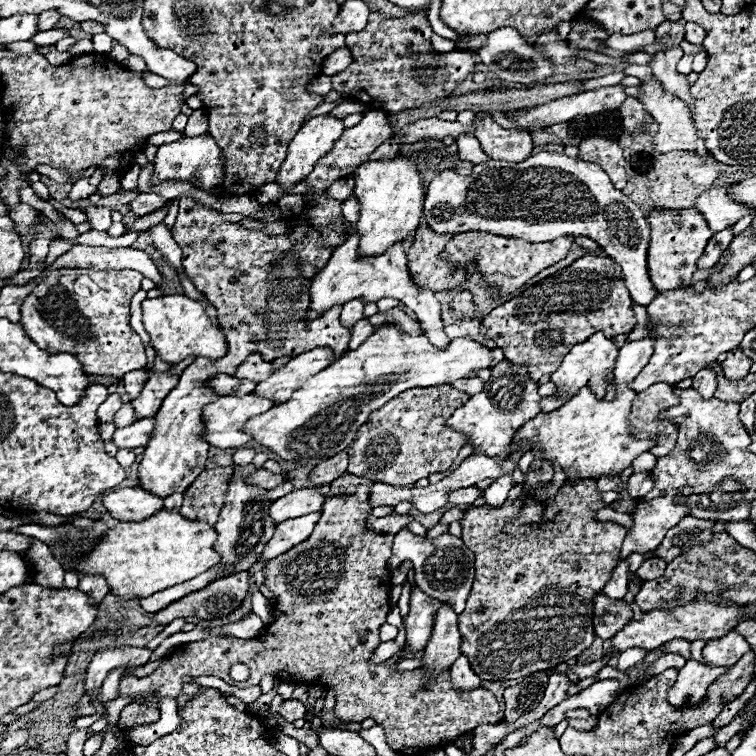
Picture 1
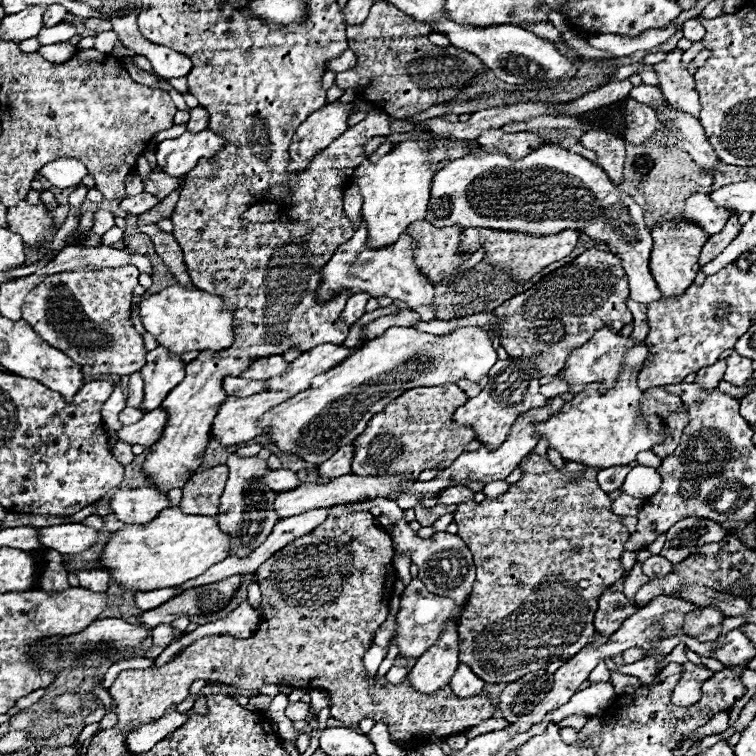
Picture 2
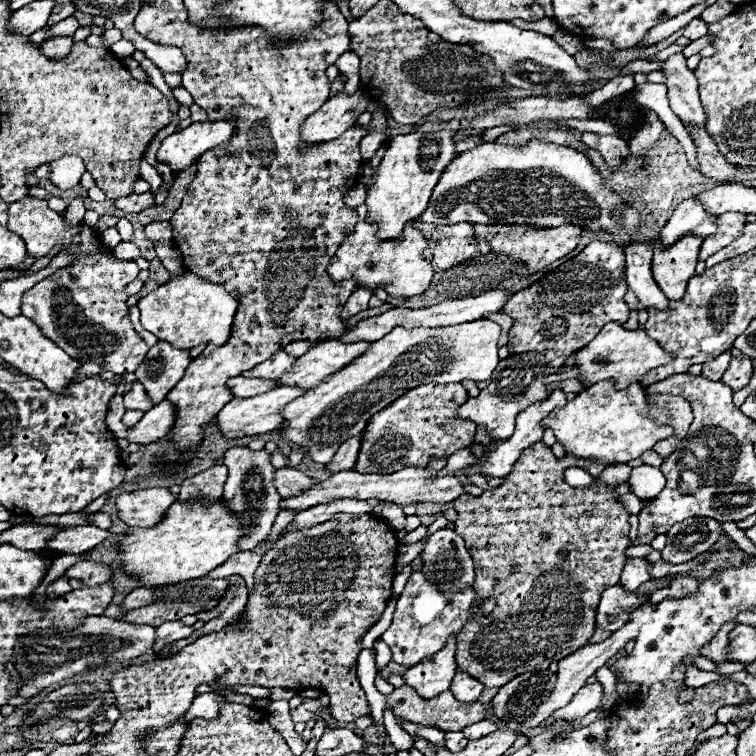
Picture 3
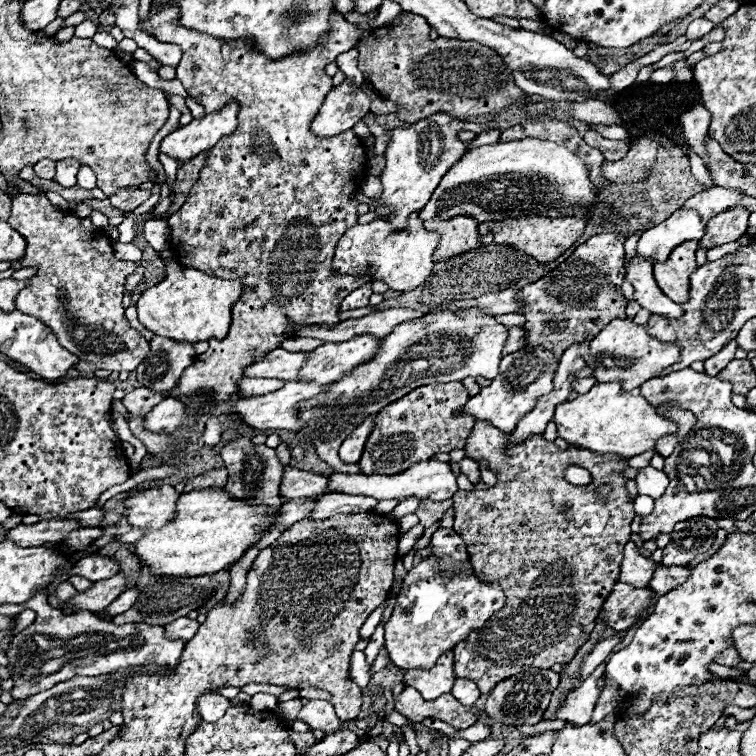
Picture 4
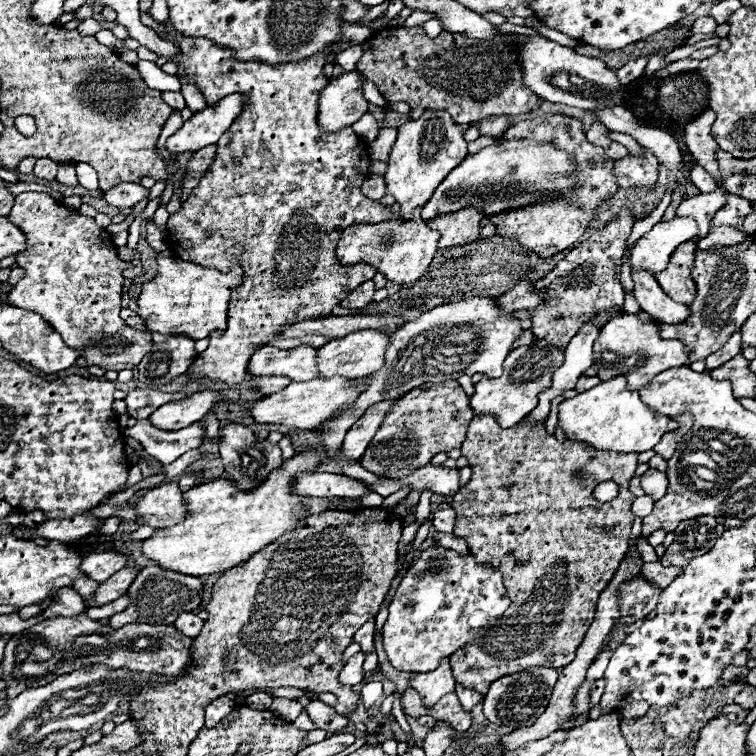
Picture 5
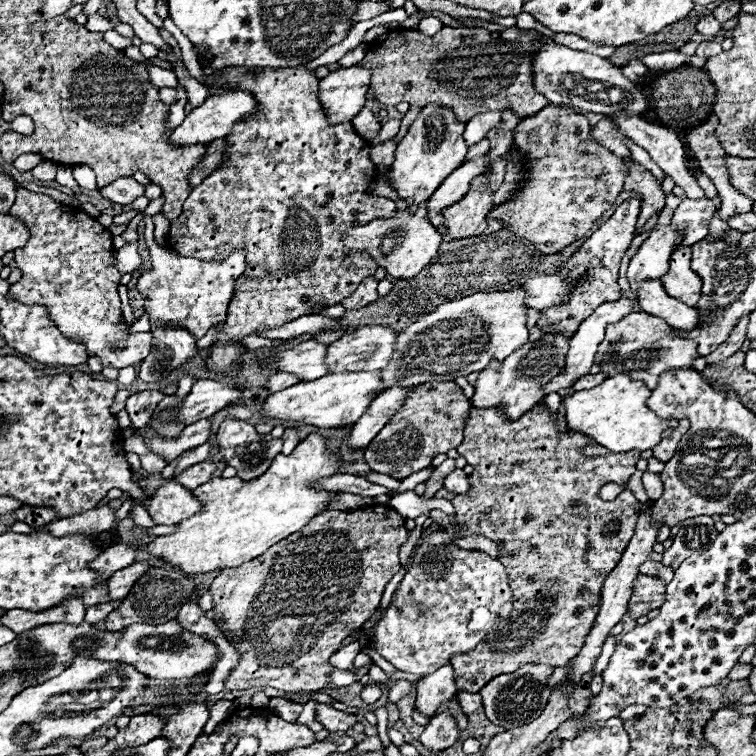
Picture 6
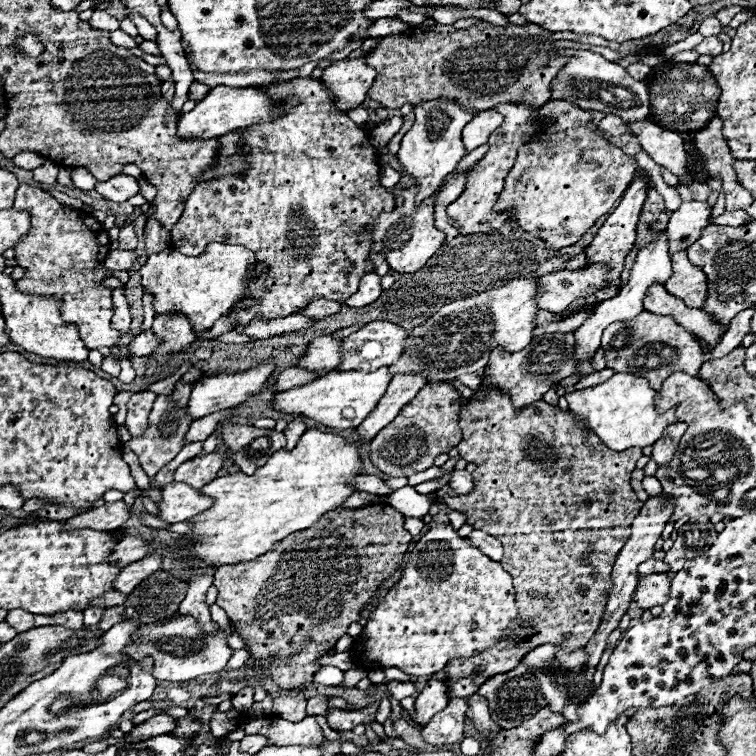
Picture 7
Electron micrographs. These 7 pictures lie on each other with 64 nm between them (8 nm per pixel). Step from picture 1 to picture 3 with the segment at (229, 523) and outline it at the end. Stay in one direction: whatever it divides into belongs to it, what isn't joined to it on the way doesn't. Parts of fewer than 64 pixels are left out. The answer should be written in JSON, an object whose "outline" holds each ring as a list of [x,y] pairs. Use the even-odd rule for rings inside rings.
{"outline":[[[230,448],[224,454],[224,464],[228,466],[228,480],[224,486],[224,504],[226,508],[240,518],[240,524],[244,528],[242,538],[238,540],[238,550],[252,550],[256,548],[272,530],[272,524],[278,516],[278,504],[280,504],[280,494],[276,492],[272,478],[276,468],[270,464],[270,454],[264,450],[250,452],[248,448]]]}

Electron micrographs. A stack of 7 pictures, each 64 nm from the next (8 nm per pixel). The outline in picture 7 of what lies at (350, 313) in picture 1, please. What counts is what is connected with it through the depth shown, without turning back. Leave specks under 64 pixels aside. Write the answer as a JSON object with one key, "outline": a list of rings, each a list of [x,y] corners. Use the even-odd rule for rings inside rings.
{"outline":[[[370,272],[360,280],[360,288],[356,294],[352,294],[344,304],[352,306],[352,308],[364,308],[368,304],[372,304],[378,296],[380,296],[382,288],[380,288],[380,276]]]}

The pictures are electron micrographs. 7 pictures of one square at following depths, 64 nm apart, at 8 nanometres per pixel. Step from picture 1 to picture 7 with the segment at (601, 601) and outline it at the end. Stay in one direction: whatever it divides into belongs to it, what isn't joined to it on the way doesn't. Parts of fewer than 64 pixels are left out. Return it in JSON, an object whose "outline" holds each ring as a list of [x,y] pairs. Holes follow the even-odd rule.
{"outline":[[[648,574],[638,580],[634,602],[640,610],[650,610],[654,606],[662,606],[668,600],[668,584],[670,578],[666,574]]]}

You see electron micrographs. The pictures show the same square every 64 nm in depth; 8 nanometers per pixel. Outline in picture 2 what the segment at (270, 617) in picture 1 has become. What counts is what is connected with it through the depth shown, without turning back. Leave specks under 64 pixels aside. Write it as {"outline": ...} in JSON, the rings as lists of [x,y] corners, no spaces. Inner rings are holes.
{"outline":[[[251,581],[248,586],[248,601],[251,607],[258,611],[262,600],[261,591],[259,589],[259,584],[255,581]]]}

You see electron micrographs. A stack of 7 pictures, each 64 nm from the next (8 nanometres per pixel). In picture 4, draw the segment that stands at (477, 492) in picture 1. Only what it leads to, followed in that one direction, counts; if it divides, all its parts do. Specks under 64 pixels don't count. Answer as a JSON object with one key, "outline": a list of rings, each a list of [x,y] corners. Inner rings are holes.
{"outline":[[[420,462],[412,464],[408,470],[392,476],[382,476],[382,474],[344,474],[344,472],[334,472],[330,476],[328,492],[340,492],[340,494],[352,494],[352,496],[372,496],[376,500],[408,500],[408,498],[420,498],[420,500],[432,500],[432,502],[442,502],[452,498],[458,492],[456,476],[450,470],[448,464],[442,462]]]}

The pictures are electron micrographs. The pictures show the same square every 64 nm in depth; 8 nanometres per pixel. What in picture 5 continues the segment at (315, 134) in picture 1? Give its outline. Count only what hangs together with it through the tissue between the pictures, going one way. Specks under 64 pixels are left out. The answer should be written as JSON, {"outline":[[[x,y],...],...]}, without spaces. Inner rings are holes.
{"outline":[[[346,72],[340,78],[332,78],[320,96],[320,112],[318,112],[318,126],[324,132],[340,132],[342,128],[352,126],[368,112],[368,100],[362,92],[362,74],[360,72]]]}

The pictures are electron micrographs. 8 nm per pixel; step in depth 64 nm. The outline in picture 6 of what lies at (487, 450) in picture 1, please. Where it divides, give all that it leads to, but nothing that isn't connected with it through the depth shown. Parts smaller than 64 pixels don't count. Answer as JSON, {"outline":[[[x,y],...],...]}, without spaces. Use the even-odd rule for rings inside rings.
{"outline":[[[544,334],[536,342],[528,342],[522,348],[514,350],[502,364],[500,372],[496,372],[496,364],[490,364],[488,370],[480,372],[474,388],[472,406],[474,408],[496,408],[504,406],[506,418],[508,420],[518,420],[528,412],[528,408],[536,406],[542,398],[542,386],[548,384],[554,376],[558,376],[564,370],[566,364],[566,352],[568,352],[568,338],[554,336],[554,334]]]}

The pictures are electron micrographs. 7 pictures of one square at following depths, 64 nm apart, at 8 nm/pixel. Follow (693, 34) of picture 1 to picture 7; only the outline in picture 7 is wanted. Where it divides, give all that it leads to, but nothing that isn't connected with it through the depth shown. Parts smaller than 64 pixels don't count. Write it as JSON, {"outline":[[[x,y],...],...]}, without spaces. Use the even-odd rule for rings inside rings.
{"outline":[[[708,16],[706,20],[700,22],[698,32],[704,34],[704,36],[718,36],[722,32],[722,26],[720,26],[720,22],[714,16]]]}

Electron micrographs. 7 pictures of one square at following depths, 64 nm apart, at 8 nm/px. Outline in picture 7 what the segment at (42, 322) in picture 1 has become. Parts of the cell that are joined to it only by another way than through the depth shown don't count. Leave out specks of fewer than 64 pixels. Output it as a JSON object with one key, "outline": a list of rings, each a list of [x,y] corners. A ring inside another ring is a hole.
{"outline":[[[28,184],[18,186],[14,210],[30,212],[30,232],[14,246],[16,262],[26,270],[26,276],[16,282],[16,288],[24,294],[62,300],[62,320],[78,328],[86,348],[108,352],[120,360],[120,350],[116,350],[120,346],[120,332],[112,328],[112,288],[102,286],[106,278],[114,276],[114,270],[104,268],[104,260],[110,252],[108,230],[94,216],[62,206],[50,194]],[[140,332],[136,338],[130,340],[128,348],[126,348],[126,358],[140,358],[140,356],[148,356],[154,352],[154,348],[158,346],[158,340],[152,332]]]}

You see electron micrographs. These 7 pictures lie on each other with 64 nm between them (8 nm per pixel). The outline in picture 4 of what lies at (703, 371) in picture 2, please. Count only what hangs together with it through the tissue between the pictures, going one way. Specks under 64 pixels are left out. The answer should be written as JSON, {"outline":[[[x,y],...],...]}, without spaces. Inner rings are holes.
{"outline":[[[732,340],[730,344],[724,346],[722,352],[718,352],[718,354],[712,356],[712,358],[708,358],[708,360],[704,362],[704,374],[708,374],[708,376],[718,376],[718,372],[722,372],[722,370],[728,366],[728,362],[734,360],[736,348],[738,348],[738,346],[736,346],[736,342]]]}

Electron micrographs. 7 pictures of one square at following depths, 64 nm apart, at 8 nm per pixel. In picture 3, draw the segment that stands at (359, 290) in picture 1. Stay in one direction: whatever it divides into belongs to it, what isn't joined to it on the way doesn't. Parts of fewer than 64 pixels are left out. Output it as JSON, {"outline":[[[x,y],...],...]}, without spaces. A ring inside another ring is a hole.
{"outline":[[[363,203],[356,208],[358,214],[358,224],[352,234],[340,244],[336,250],[332,264],[328,264],[328,276],[332,282],[342,282],[342,280],[352,280],[358,288],[382,288],[390,296],[398,298],[416,298],[422,296],[430,288],[432,280],[432,268],[428,260],[422,258],[424,248],[428,246],[428,240],[422,238],[419,230],[416,230],[412,220],[406,224],[400,238],[396,240],[386,240],[378,242],[376,240],[376,226],[364,222],[367,216],[367,206]],[[360,219],[360,220],[359,220]],[[403,235],[403,236],[402,236]]]}

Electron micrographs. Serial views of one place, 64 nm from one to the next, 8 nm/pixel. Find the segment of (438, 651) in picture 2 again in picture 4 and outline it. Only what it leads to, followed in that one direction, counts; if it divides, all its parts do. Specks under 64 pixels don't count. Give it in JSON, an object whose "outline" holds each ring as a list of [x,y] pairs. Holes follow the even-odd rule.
{"outline":[[[452,650],[444,652],[430,670],[412,670],[404,674],[408,686],[414,686],[424,700],[434,700],[452,690],[454,684],[454,658]]]}

